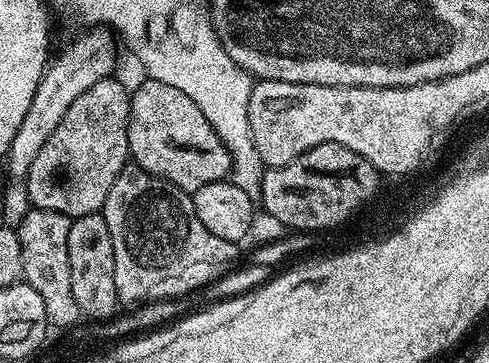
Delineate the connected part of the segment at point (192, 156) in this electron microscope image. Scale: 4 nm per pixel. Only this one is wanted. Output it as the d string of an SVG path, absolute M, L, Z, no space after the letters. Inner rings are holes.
M149 78L142 82L136 91L130 92L131 112L127 118L127 149L134 166L188 193L201 189L201 185L226 180L231 173L231 158L209 121L205 121L205 113L181 89L173 89L173 85L161 85L161 81Z

